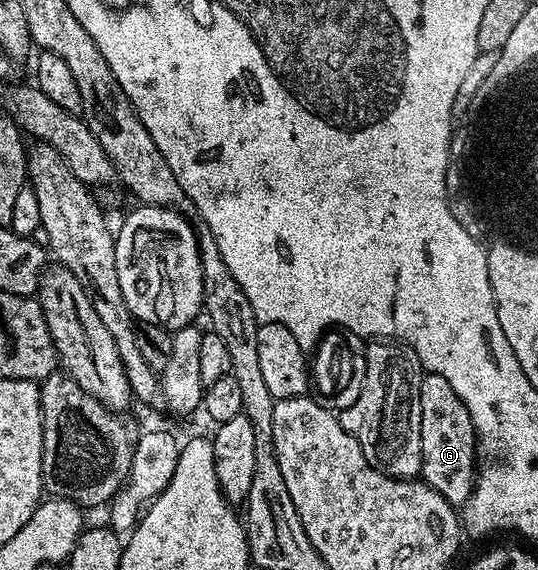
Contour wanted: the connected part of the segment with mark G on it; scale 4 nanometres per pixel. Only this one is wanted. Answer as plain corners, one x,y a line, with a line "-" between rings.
423,373
422,383
419,388
420,404
420,444
422,445
422,470
421,481
432,487
444,500
448,500
450,505
461,508
470,499
470,493
474,491
474,480
476,477
476,465
474,458
478,454
478,436
474,433
472,416
468,412
466,405
452,392
452,384
444,380
444,376
439,374

